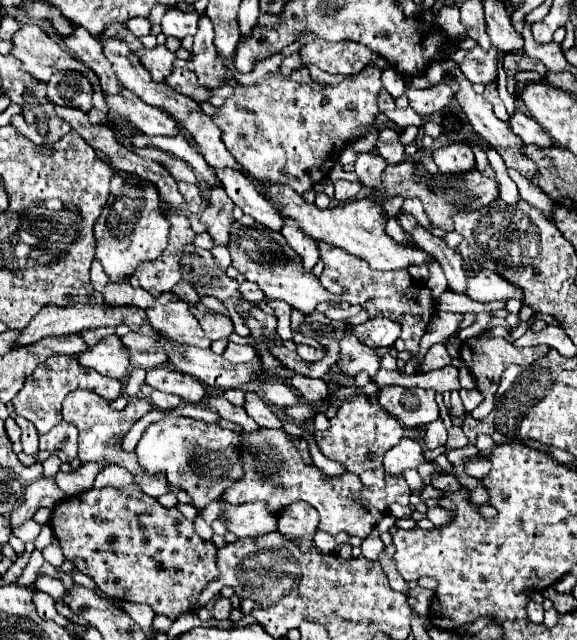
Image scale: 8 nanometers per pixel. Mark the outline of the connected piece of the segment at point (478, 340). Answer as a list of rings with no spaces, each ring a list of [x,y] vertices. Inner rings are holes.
[[[478,335],[478,337],[472,337],[472,339],[464,341],[462,343],[462,361],[472,371],[474,379],[476,379],[476,389],[484,395],[484,401],[472,411],[472,417],[474,419],[484,419],[484,417],[490,415],[490,411],[494,409],[494,403],[496,403],[496,389],[498,389],[498,383],[500,383],[500,375],[504,373],[504,369],[508,365],[530,365],[532,361],[540,359],[544,351],[548,351],[548,345],[516,349],[510,341],[506,341],[502,337]]]

